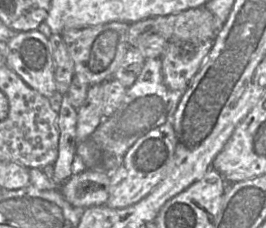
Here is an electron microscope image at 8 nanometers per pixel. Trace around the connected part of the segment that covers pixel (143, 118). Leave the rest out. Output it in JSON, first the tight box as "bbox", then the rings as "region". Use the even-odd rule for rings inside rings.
{"bbox":[87,58,183,173],"region":[[[148,58],[135,83],[127,88],[126,95],[119,108],[109,117],[104,118],[90,139],[96,143],[101,151],[101,163],[97,168],[87,170],[101,170],[105,173],[115,172],[123,163],[127,151],[134,143],[167,122],[173,121],[173,116],[183,95],[180,91],[167,88],[162,75],[160,58]]]}

